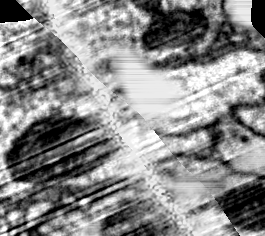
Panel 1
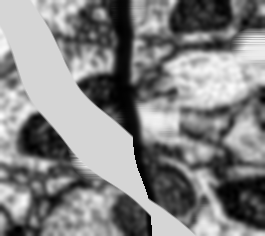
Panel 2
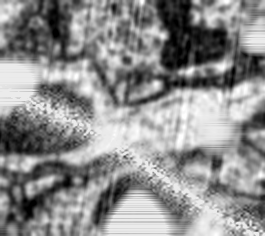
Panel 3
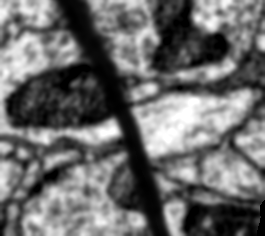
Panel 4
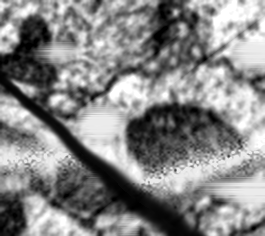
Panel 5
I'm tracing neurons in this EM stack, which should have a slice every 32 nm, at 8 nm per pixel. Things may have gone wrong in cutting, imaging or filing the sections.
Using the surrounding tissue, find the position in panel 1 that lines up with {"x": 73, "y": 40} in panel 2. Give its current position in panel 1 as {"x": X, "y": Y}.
{"x": 13, "y": 90}

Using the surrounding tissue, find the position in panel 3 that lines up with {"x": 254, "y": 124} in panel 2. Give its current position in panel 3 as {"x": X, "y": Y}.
{"x": 245, "y": 160}

